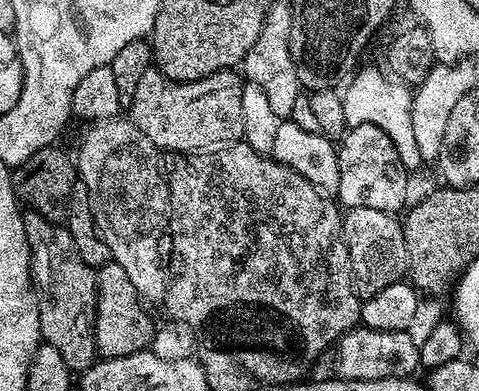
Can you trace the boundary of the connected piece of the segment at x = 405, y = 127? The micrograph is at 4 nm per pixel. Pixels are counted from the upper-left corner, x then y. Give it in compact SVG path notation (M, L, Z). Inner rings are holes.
M361 68L348 79L347 85L344 87L346 90L343 90L345 125L351 127L359 124L375 124L375 128L383 128L383 132L387 132L387 136L391 136L406 170L413 172L416 171L416 166L422 165L419 148L415 144L415 131L411 129L413 94L408 85L390 76L384 69L382 70Z

